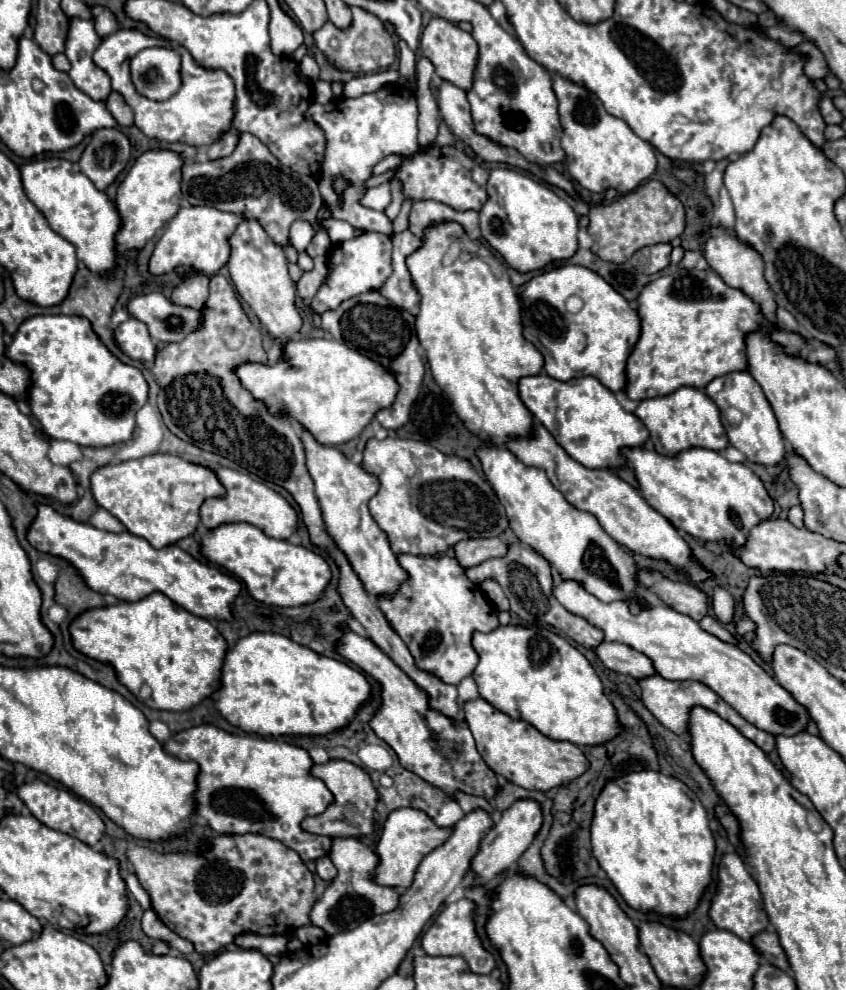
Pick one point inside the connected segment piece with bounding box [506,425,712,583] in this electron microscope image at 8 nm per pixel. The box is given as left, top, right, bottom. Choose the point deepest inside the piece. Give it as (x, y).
(621, 510)

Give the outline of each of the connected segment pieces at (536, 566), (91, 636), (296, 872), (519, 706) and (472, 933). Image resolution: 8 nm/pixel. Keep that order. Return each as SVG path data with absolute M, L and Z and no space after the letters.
M512 543L508 547L508 553L504 557L498 559L488 559L484 563L480 563L478 567L466 569L468 579L472 579L472 583L480 585L486 579L494 579L502 591L506 593L506 597L512 603L512 611L524 619L524 621L534 621L534 617L540 623L548 623L558 631L564 631L570 639L574 639L576 643L584 645L584 647L596 647L598 643L604 641L604 633L594 627L592 623L588 623L584 617L572 615L564 605L558 603L558 599L552 595L552 587L554 587L554 579L552 579L552 569L550 563L540 557L532 547L524 545L524 543Z
M152 593L136 603L90 609L72 621L70 635L80 653L110 663L116 669L118 679L136 695L136 699L152 709L188 711L220 689L222 663L228 649L226 639L208 619L192 615L162 593Z
M220 835L212 839L212 849L204 855L194 853L166 853L160 855L148 847L134 847L128 851L140 885L152 899L152 909L174 933L194 943L198 953L218 953L234 941L240 933L258 935L286 935L310 923L310 909L314 899L314 879L296 851L288 849L276 839L262 835Z
M500 625L490 633L474 633L472 645L480 655L480 663L474 669L474 679L478 683L480 695L490 705L510 715L512 719L522 719L534 725L542 735L550 739L570 741L576 745L600 745L612 739L612 735L620 733L616 707L604 695L600 677L596 675L590 661L576 647L572 647L564 637L544 627L520 627L520 625L502 627Z
M460 899L448 907L444 907L438 915L438 923L430 927L424 937L422 937L422 947L428 955L460 955L474 973L490 973L496 967L496 959L490 951L484 949L482 939L476 933L476 923L474 923L474 911L476 905L470 899Z

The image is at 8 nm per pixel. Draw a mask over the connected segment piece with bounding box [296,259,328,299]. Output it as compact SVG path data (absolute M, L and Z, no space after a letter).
M314 259L314 269L308 271L308 273L304 273L300 277L300 281L296 283L298 285L298 295L302 299L312 299L316 295L316 291L320 289L320 285L324 283L326 275L328 275L326 261L324 259L322 261L320 259Z

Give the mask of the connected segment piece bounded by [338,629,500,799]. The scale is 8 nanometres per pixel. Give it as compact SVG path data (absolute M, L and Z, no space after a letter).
M346 629L338 653L356 663L362 671L370 673L382 685L382 707L372 717L370 727L396 751L404 769L444 791L448 797L454 797L456 791L464 791L468 795L492 799L498 793L500 785L496 773L476 751L474 737L466 721L456 721L428 707L428 693L408 679L408 675L404 675L404 671L400 671L400 667L392 663L392 659L370 639L362 639L354 631Z

